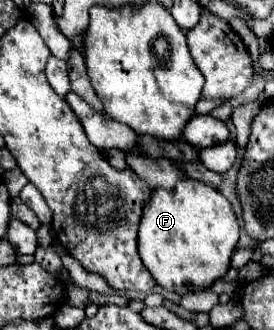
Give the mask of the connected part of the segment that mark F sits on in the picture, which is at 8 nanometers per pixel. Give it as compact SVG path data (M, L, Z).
M180 179L170 191L152 189L150 199L144 203L144 215L140 219L138 231L138 253L158 285L178 295L186 295L210 287L228 271L230 255L238 243L238 231L240 229L232 205L218 189L212 189L196 179Z

